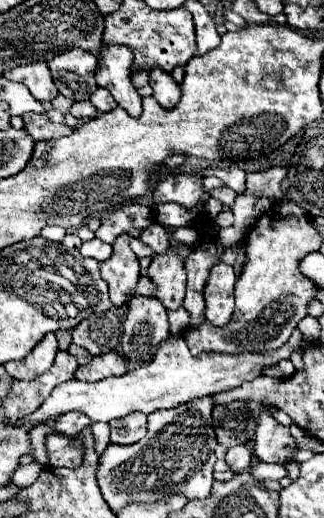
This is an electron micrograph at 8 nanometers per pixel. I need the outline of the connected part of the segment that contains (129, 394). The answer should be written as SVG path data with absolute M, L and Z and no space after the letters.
M172 335L166 343L160 345L154 359L138 369L132 369L120 377L106 377L104 381L84 383L84 381L66 381L58 385L52 395L40 405L38 411L24 417L30 423L52 423L56 417L68 411L82 411L92 421L112 421L124 417L128 413L140 411L150 415L158 409L172 409L176 405L188 403L198 397L222 393L234 387L240 387L244 381L252 381L256 375L260 377L266 367L278 365L282 359L290 359L294 347L284 343L276 353L238 353L238 355L224 355L224 353L202 353L198 357L190 355L186 341L182 335Z

